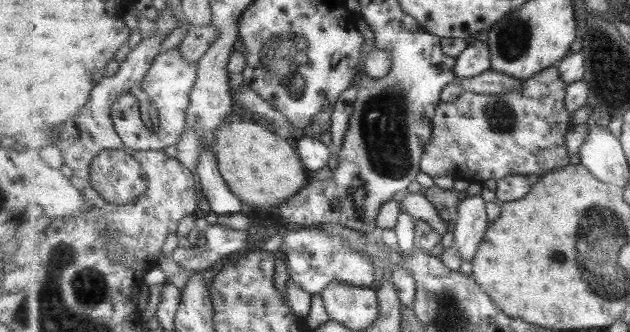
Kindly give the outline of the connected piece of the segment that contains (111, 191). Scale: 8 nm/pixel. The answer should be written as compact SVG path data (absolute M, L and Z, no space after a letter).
M104 150L100 152L91 164L91 183L106 202L118 206L136 204L138 198L147 192L149 178L142 170L140 162L124 150Z

